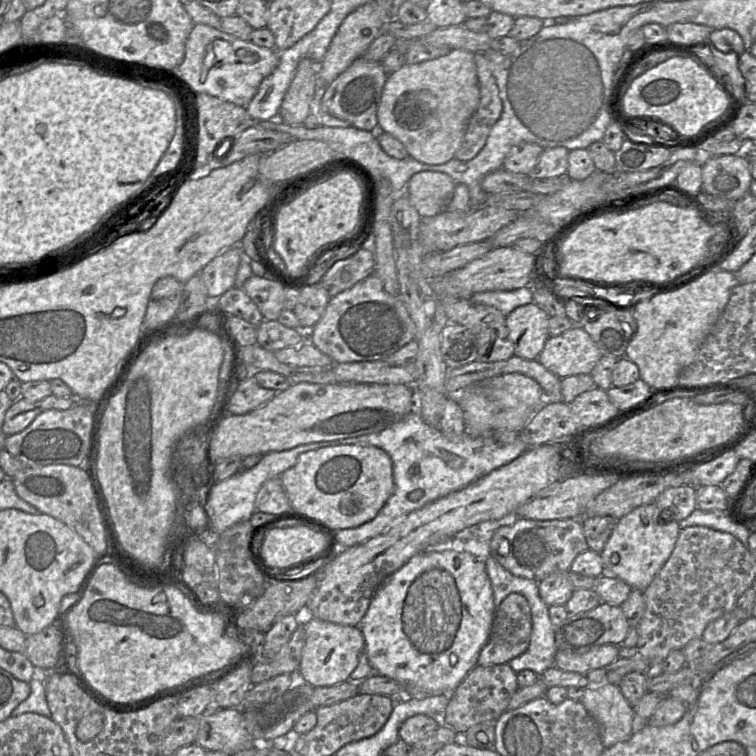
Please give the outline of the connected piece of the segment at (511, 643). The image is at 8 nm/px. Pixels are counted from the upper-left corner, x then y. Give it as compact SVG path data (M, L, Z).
M511 593L496 609L487 643L478 656L478 666L506 664L523 654L532 633L531 610L527 599Z

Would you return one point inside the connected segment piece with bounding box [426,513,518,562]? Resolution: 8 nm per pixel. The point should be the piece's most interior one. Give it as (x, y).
(476, 539)

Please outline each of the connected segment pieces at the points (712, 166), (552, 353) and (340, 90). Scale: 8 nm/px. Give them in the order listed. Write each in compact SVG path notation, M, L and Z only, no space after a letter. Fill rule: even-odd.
M742 155L711 157L702 166L702 190L738 201L750 191L750 163Z
M582 326L549 337L537 360L560 379L591 374L603 353Z
M361 56L321 91L322 107L355 128L378 132L377 110L387 77L381 62L369 61Z

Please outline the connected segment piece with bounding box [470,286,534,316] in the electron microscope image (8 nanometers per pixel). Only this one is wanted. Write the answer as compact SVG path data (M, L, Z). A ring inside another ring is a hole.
M523 287L511 291L485 291L474 294L470 301L475 304L492 306L505 316L516 308L533 303L534 287Z

